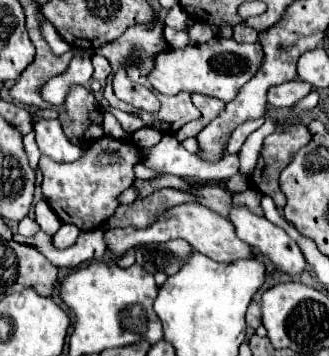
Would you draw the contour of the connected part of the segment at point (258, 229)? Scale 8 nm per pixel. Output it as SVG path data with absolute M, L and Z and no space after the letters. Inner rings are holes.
M233 206L231 222L235 224L237 236L251 244L259 254L263 254L279 272L299 280L305 272L305 258L293 238L267 218L251 214L247 208Z

